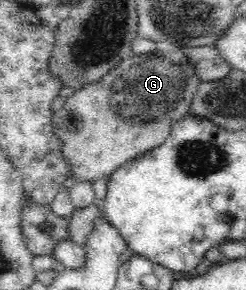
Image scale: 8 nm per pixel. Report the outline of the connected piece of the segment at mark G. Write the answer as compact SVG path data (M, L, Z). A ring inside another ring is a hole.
M184 49L169 53L154 50L148 54L133 53L98 82L85 85L67 97L61 109L53 113L52 127L60 139L61 151L70 164L72 176L76 181L91 182L109 177L127 161L162 145L170 135L172 124L189 113L191 101L201 83Z

